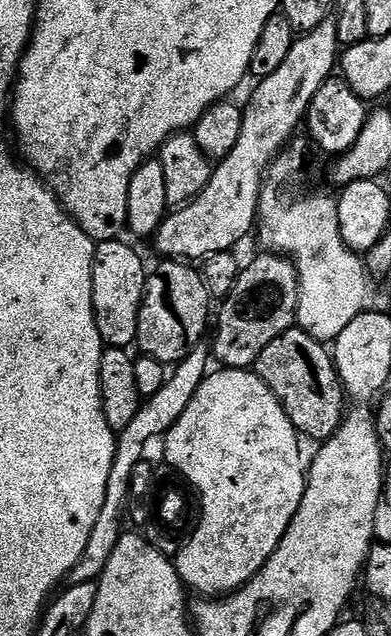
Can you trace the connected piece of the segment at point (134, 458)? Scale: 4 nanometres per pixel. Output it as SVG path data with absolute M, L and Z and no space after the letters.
M210 338L201 339L195 350L178 364L172 373L166 378L163 389L158 393L148 396L141 404L139 413L135 415L131 424L118 432L116 455L112 461L111 473L108 475L107 493L104 495L104 503L101 506L99 518L95 523L95 528L88 538L87 549L84 556L72 567L66 575L66 584L70 587L75 585L96 582L100 578L103 569L110 560L111 553L114 552L115 545L123 534L123 521L125 522L125 512L128 510L130 493L130 479L133 476L135 465L144 460L145 447L151 439L157 436L164 436L173 427L175 421L183 415L183 410L191 403L191 398L195 395L195 390L202 384L209 373L212 360L213 343Z

